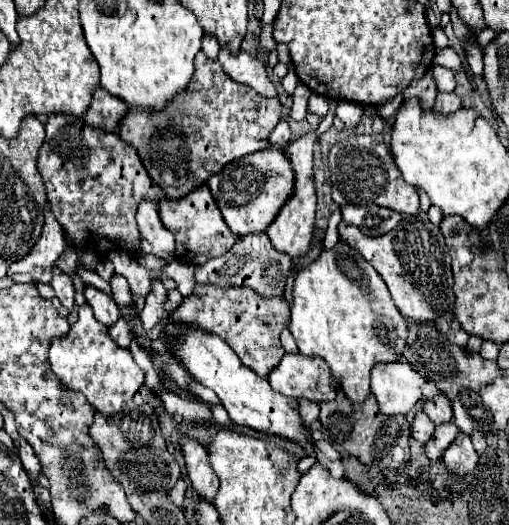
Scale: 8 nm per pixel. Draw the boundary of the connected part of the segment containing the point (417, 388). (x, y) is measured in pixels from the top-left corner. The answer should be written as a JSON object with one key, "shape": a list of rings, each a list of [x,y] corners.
{"shape":[[[376,363],[370,389],[384,415],[406,415],[422,397],[424,377],[408,363]]]}

